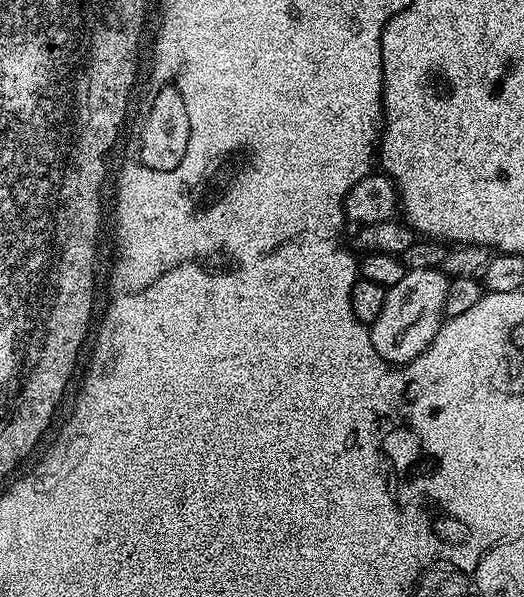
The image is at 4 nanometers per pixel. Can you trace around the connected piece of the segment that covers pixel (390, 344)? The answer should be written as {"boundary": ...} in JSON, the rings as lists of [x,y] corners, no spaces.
{"boundary":[[[409,268],[405,278],[401,278],[397,286],[387,289],[385,306],[381,306],[381,314],[377,314],[377,318],[369,326],[373,350],[377,350],[377,354],[381,354],[387,364],[402,366],[424,355],[431,347],[437,330],[444,327],[445,296],[449,290],[449,276],[445,273],[446,271],[437,268]]]}

